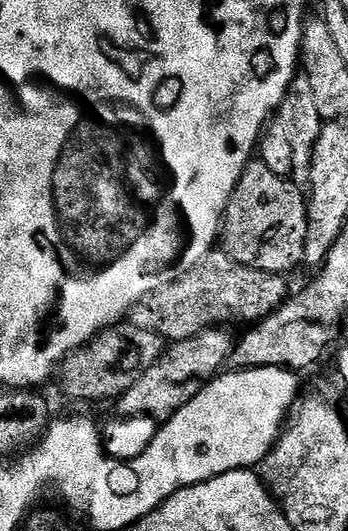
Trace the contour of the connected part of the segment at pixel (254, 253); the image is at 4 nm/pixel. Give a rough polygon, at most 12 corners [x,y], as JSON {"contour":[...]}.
{"contour":[[255,162],[239,182],[221,248],[262,272],[307,254],[309,200]]}

